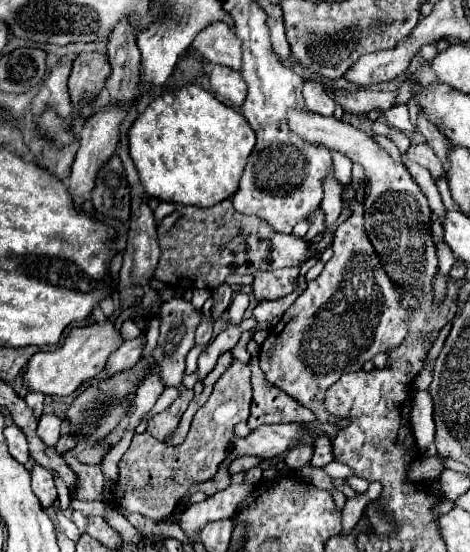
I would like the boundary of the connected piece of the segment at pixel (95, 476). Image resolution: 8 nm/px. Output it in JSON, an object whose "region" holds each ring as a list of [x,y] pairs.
{"region":[[[69,450],[61,456],[67,466],[75,472],[77,476],[77,484],[75,490],[71,490],[71,498],[83,500],[83,502],[95,502],[101,500],[105,502],[105,476],[103,476],[103,462],[99,464],[83,464],[77,460],[77,452]]]}

